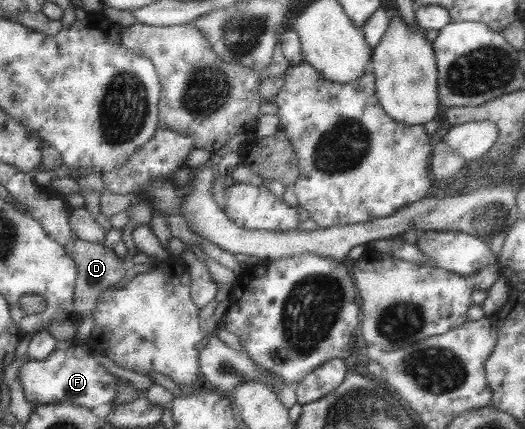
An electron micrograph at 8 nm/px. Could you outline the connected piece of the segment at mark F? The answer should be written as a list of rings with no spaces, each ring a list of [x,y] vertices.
[[[60,344],[43,360],[28,360],[21,364],[16,378],[32,407],[36,404],[67,402],[91,410],[95,406],[111,403],[118,385],[118,378],[88,355],[83,345],[68,347]]]

